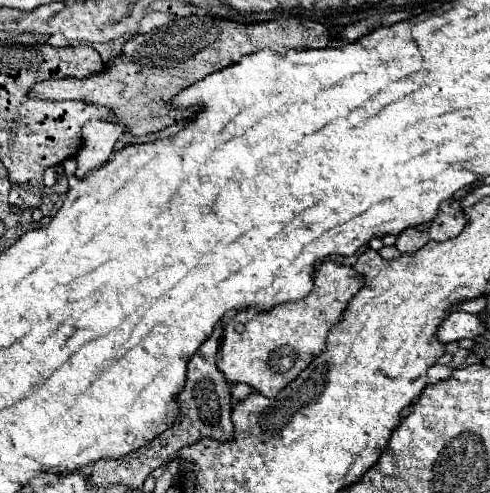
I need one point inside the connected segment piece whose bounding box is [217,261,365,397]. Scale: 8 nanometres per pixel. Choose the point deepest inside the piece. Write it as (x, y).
(267, 351)

